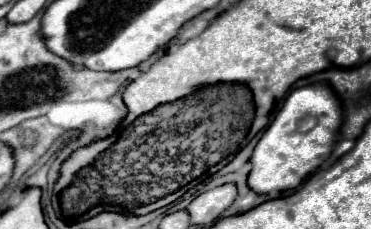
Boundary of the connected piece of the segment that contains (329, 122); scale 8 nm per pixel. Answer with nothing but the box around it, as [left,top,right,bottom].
[248,83,342,195]

